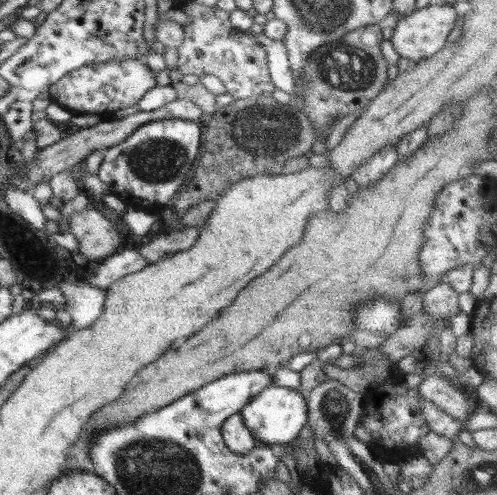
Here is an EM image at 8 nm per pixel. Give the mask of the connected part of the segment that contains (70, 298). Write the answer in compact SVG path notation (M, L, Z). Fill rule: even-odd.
M60 282L58 290L66 298L67 311L72 317L71 332L89 328L104 310L107 295L105 289L81 283L76 285L70 282Z

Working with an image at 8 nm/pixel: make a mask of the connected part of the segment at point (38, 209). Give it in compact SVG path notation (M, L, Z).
M6 188L2 192L2 199L10 210L16 212L22 219L25 219L32 227L46 230L47 217L42 212L42 206L33 197L32 191L20 191L15 188Z

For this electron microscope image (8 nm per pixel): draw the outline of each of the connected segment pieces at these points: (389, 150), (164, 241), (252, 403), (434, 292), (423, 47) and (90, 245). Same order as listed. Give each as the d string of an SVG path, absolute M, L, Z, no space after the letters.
M392 145L384 147L373 154L363 165L356 167L351 178L366 188L366 185L380 180L398 160L397 147Z
M182 228L182 230L174 230L174 232L162 233L153 238L149 244L144 244L140 249L136 250L144 260L148 260L151 265L158 260L164 259L169 252L178 253L188 250L196 243L198 239L199 229Z
M274 384L267 386L260 394L252 397L248 404L238 410L242 415L245 427L251 435L268 444L289 444L305 434L308 418L306 393L295 388L286 388Z
M442 280L440 285L432 287L423 296L423 314L428 314L432 322L451 319L460 312L458 297L459 293Z
M434 2L426 8L416 9L406 17L397 21L392 37L389 39L396 52L402 58L408 58L410 64L430 58L446 46L446 37L456 22L456 9L452 5L441 5Z
M91 205L79 212L69 212L70 228L78 241L78 252L90 261L106 260L120 245L119 232L112 223Z

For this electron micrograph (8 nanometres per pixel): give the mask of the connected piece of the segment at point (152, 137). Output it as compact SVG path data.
M171 118L144 123L122 142L103 151L98 178L127 208L153 211L166 205L181 191L200 150L198 121Z

